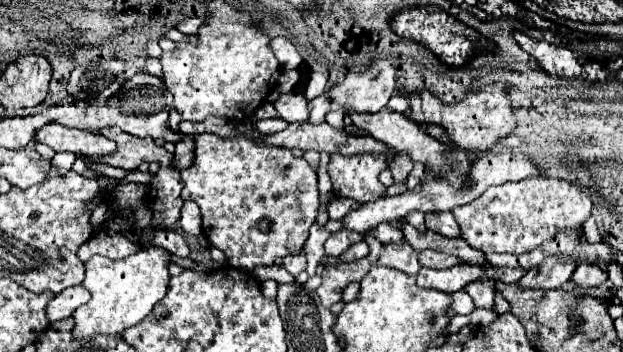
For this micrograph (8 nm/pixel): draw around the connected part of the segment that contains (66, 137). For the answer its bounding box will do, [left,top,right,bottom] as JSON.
[34,123,116,157]

